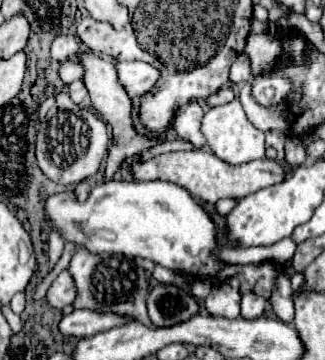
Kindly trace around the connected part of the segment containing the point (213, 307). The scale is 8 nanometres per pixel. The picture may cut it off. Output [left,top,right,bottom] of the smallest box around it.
[205,284,241,318]

